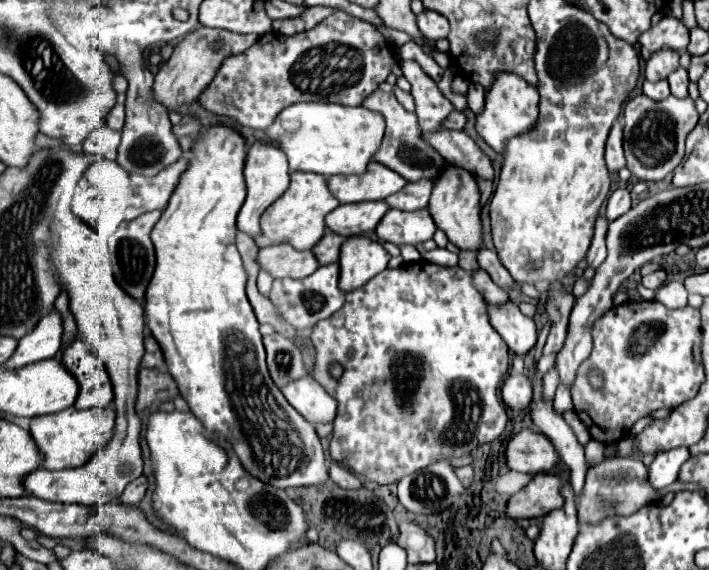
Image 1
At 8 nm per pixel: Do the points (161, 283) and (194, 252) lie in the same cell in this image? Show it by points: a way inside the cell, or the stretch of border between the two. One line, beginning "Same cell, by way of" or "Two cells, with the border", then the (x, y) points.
Same cell, by way of (178, 269)

